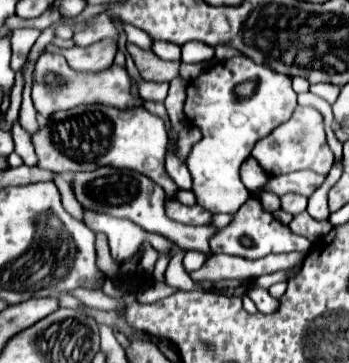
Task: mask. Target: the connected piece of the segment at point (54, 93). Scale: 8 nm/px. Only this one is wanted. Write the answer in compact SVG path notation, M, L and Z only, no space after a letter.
M42 53L36 69L34 69L34 83L32 83L32 101L36 111L48 119L56 111L68 111L78 105L108 105L116 109L130 109L142 107L144 99L130 93L130 75L124 67L110 65L100 73L78 73L70 69L66 59L60 53Z

